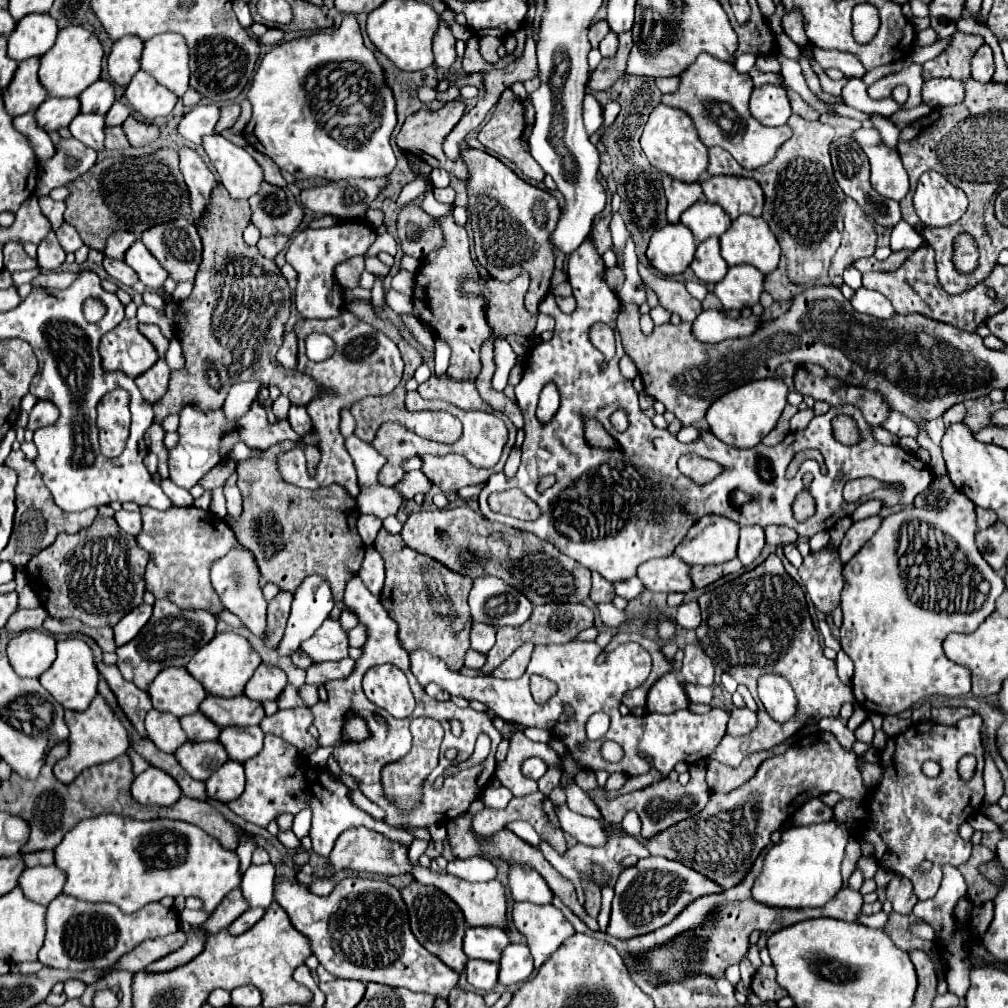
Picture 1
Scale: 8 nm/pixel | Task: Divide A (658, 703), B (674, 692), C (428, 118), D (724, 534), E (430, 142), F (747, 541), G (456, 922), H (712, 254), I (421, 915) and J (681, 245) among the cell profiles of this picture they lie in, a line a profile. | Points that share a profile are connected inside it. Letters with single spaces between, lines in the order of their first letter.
A B
C E
D
F
G I
H
J

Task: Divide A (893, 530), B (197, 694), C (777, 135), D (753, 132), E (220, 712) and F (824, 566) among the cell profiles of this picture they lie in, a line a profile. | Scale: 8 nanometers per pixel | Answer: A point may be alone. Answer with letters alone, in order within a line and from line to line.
A
B
C D
E
F

